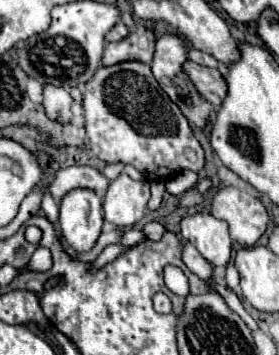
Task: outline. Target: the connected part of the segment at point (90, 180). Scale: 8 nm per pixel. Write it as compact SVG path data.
M71 166L55 174L55 180L47 184L47 192L55 200L61 200L73 188L87 188L103 196L107 186L109 186L109 180L99 170L91 166Z

